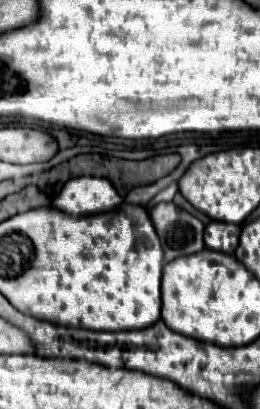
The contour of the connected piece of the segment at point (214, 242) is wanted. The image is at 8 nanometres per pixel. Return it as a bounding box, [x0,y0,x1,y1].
[205,222,239,254]

